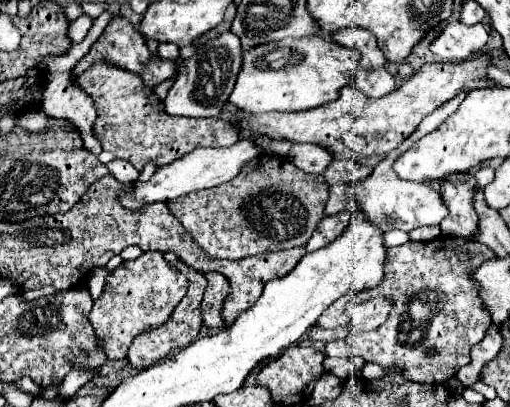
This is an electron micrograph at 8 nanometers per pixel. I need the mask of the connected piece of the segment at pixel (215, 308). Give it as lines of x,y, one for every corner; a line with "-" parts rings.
204,273
206,281
208,281
208,287
206,287
206,293
204,293
204,299
202,299
202,305
200,305
200,311
202,311
202,321
206,327
224,327
224,319
220,315
220,309
222,309
222,303
228,295
228,279
220,273

